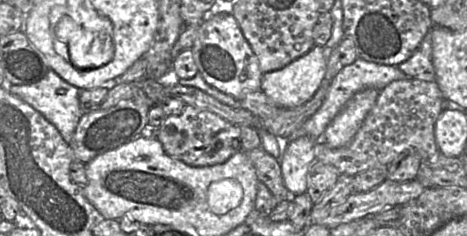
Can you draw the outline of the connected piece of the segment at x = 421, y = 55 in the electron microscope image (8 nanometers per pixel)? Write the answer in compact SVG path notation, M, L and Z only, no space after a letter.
M429 31L412 56L398 65L399 69L410 78L426 82L436 81L432 62L432 32Z

